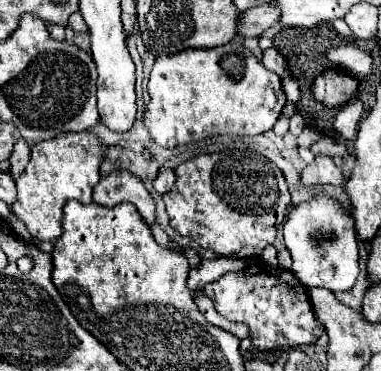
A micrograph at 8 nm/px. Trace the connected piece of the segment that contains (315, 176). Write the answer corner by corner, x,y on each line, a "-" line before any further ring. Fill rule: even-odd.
317,155
301,173
303,185
341,185
345,183
343,171
333,163
331,157
327,155

